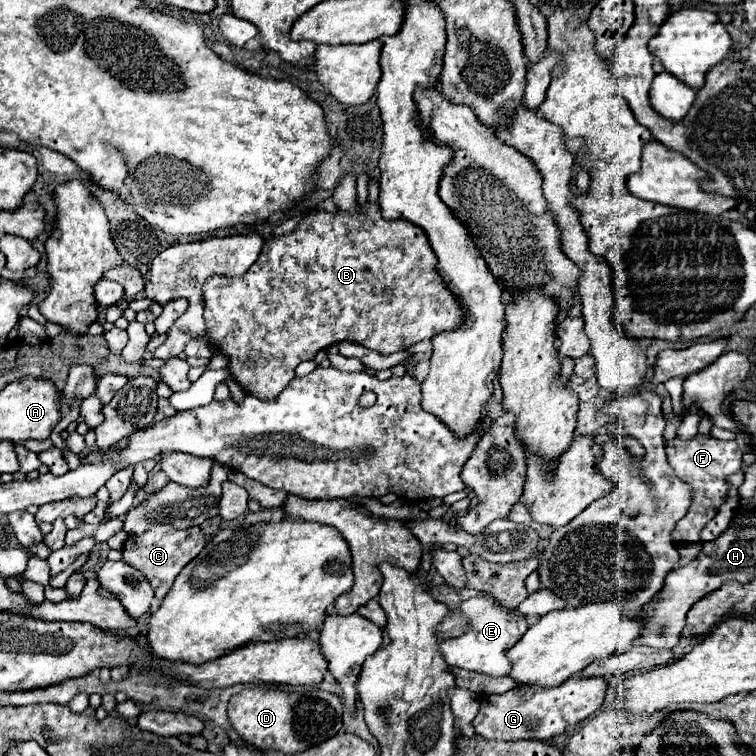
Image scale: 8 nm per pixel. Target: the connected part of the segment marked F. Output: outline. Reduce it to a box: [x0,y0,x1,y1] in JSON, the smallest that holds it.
[665,434,743,544]

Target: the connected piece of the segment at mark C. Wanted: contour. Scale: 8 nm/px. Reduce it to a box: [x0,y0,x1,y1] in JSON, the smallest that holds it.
[123,522,207,600]

